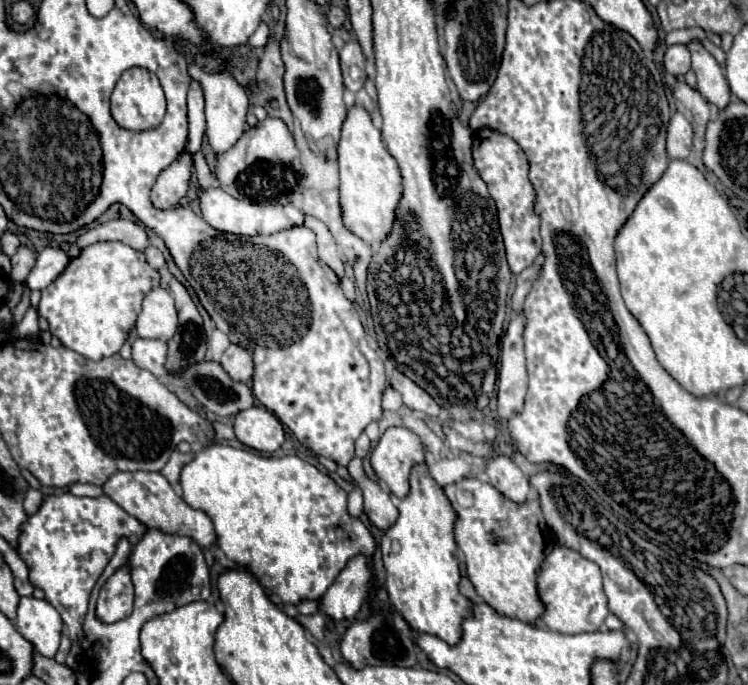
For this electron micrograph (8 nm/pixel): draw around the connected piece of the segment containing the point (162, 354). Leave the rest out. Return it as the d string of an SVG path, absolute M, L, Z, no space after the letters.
M137 338L131 344L131 358L139 368L149 370L157 378L167 376L165 370L165 358L167 358L167 344L159 340L147 340L147 338Z

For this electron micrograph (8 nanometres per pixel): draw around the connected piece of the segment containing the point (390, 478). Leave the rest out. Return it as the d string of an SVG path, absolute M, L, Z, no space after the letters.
M387 428L371 452L371 466L379 482L397 498L409 494L411 466L423 460L423 444L407 428Z

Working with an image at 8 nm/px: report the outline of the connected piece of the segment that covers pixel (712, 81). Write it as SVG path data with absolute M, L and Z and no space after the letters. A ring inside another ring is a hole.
M691 40L687 44L693 60L693 72L697 74L697 90L707 102L713 102L719 110L725 108L731 100L729 84L723 76L721 66L717 60L705 50L705 46L697 40Z

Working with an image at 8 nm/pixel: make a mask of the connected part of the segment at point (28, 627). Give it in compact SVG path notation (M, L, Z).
M33 596L21 598L17 610L17 630L39 654L55 658L63 632L63 620L47 600L37 600Z

